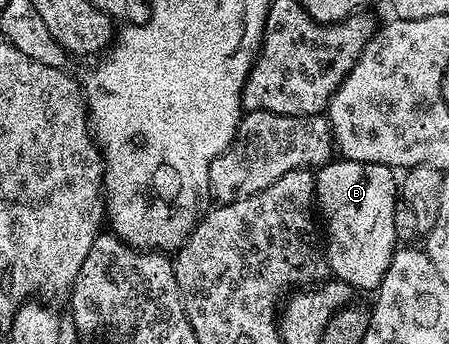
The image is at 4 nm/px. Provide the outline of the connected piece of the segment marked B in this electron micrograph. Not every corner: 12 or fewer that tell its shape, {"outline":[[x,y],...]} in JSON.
{"outline":[[385,164],[316,169],[330,273],[380,289],[399,244]]}

